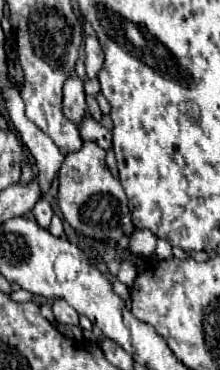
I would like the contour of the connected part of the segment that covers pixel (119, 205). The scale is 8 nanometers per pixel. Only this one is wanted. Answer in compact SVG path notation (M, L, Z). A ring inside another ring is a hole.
M86 141L80 151L66 155L58 173L58 205L60 205L62 217L78 235L116 243L122 235L130 237L136 231L136 227L132 225L132 217L128 213L128 201L126 201L124 189L120 181L106 167L104 155L106 151L92 141ZM72 167L82 173L80 181L72 181L68 177L68 169Z

